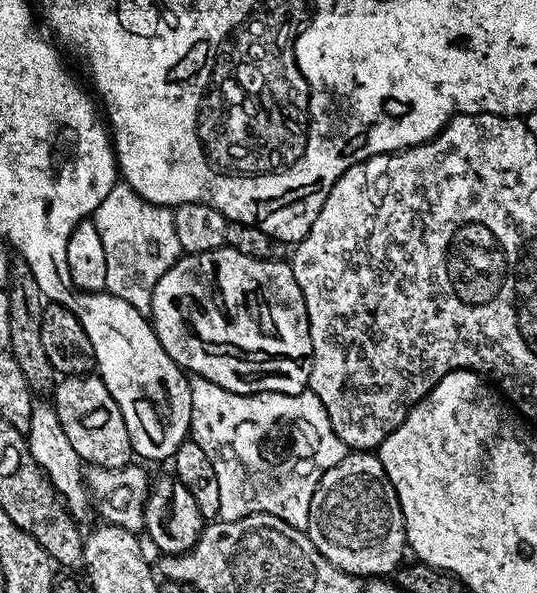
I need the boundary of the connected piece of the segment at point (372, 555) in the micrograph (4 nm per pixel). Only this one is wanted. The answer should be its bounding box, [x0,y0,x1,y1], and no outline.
[306,450,406,577]

